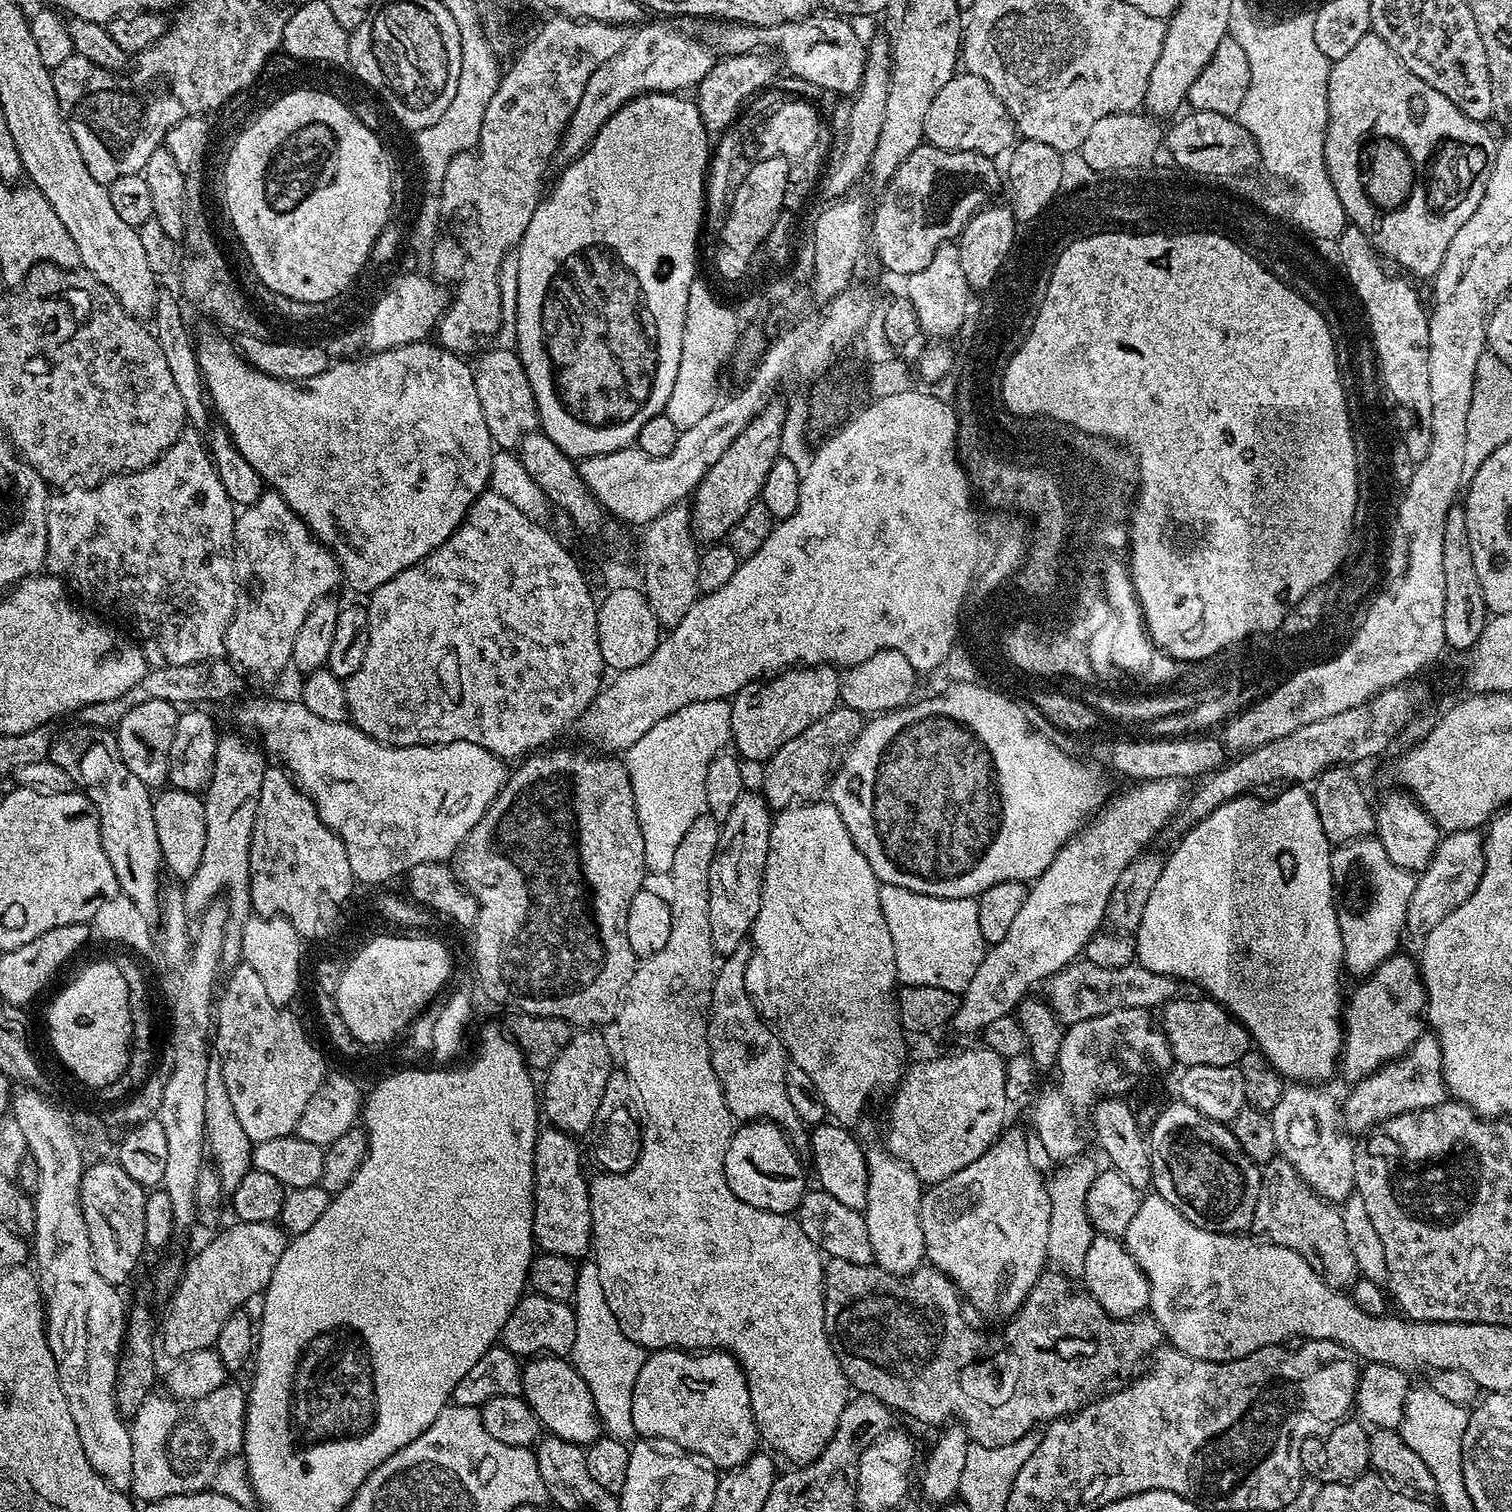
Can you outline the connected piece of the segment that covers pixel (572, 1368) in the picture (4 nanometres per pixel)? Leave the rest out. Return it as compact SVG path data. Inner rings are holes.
M543 1355L529 1359L522 1368L522 1384L525 1402L551 1435L581 1446L601 1439L602 1425L590 1394L590 1386L586 1386L575 1364L559 1356Z

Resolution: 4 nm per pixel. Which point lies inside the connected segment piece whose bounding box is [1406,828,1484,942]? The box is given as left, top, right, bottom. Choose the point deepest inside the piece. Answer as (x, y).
(1457, 866)

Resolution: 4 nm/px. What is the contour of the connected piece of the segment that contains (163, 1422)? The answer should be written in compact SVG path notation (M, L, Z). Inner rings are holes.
M225 1386L214 1390L209 1396L195 1401L187 1412L185 1405L171 1395L153 1394L142 1402L138 1414L131 1417L130 1431L132 1434L132 1486L131 1495L137 1501L151 1502L167 1496L189 1496L192 1492L203 1492L212 1480L212 1471L227 1456L241 1451L244 1446L244 1409L246 1392L243 1387Z

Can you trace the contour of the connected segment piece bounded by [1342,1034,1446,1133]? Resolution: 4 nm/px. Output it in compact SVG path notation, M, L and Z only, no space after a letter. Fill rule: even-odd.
M1435 1035L1422 1036L1411 1052L1359 1081L1355 1088L1360 1095L1356 1100L1357 1106L1360 1107L1360 1116L1352 1104L1345 1103L1342 1108L1343 1123L1353 1133L1364 1131L1367 1133L1369 1129L1383 1121L1393 1120L1396 1116L1407 1112L1436 1108L1439 1104L1445 1103L1444 1063L1440 1060L1440 1045L1437 1044ZM1371 1124L1376 1125L1371 1126Z

